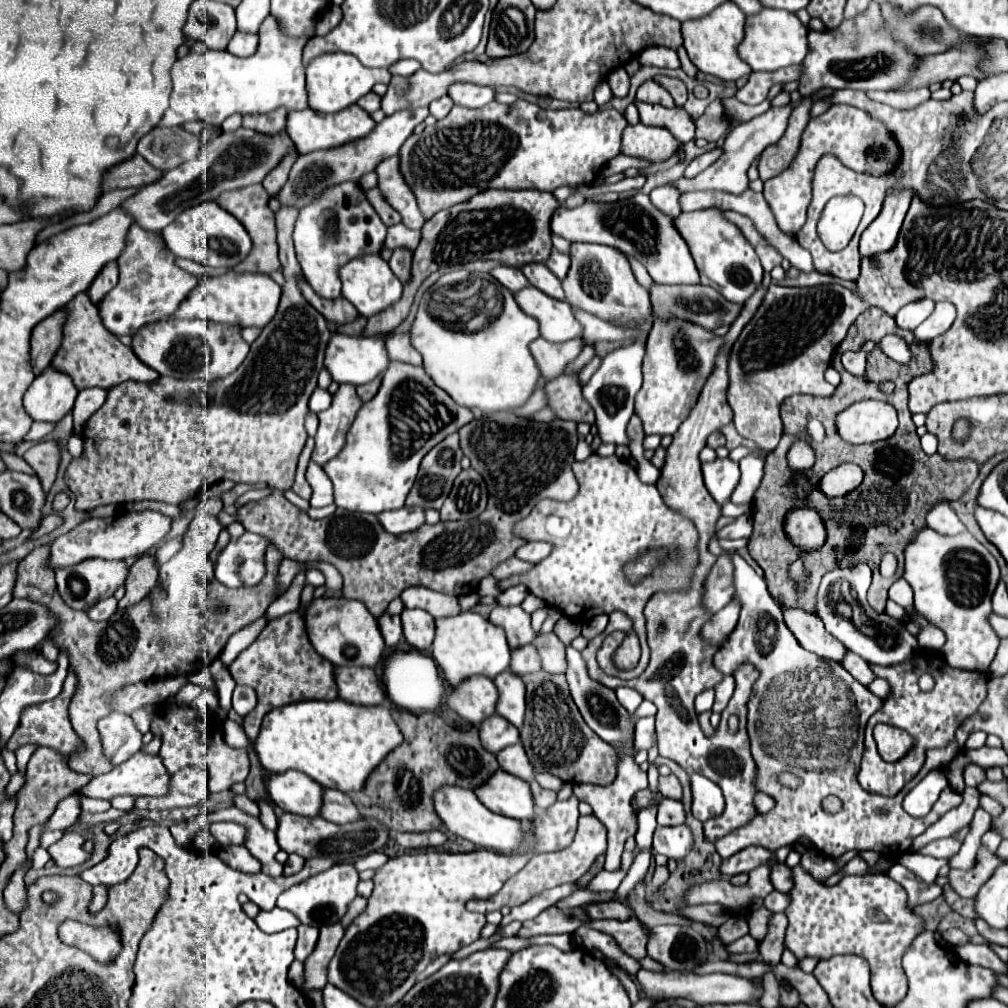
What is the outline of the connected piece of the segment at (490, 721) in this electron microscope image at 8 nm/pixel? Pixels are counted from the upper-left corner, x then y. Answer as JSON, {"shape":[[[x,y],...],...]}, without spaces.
{"shape":[[[493,714],[485,718],[485,722],[481,722],[479,736],[481,736],[481,744],[489,752],[497,752],[503,750],[505,746],[519,742],[519,730],[499,714]]]}

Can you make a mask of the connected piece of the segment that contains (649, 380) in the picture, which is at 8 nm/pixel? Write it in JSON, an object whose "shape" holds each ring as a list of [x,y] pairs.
{"shape":[[[657,320],[653,324],[649,338],[647,338],[647,354],[643,358],[643,388],[637,392],[637,398],[635,398],[635,414],[643,420],[645,434],[667,436],[667,434],[677,432],[679,424],[689,416],[689,410],[695,406],[697,394],[701,392],[705,378],[709,378],[709,374],[713,372],[715,356],[719,348],[723,348],[723,344],[725,344],[725,336],[717,338],[709,330],[701,326],[693,326],[691,322]]]}

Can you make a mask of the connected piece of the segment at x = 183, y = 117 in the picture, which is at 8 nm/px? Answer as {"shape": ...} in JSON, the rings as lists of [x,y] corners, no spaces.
{"shape":[[[267,16],[259,28],[259,46],[257,52],[249,58],[233,58],[227,50],[211,50],[205,48],[199,54],[199,42],[193,44],[191,52],[185,58],[179,58],[171,68],[173,92],[171,106],[165,110],[161,126],[181,126],[191,120],[201,120],[213,126],[221,126],[223,120],[231,114],[265,114],[275,110],[277,106],[285,106],[287,110],[303,110],[307,108],[307,90],[305,90],[305,66],[303,66],[303,46],[309,36],[293,38],[283,32],[281,24],[275,16]]]}

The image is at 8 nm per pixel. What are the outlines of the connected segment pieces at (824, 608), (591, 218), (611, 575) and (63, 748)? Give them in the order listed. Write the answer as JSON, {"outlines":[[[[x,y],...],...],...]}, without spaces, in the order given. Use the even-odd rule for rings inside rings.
{"outlines":[[[[857,564],[857,566],[849,566],[849,568],[835,568],[831,572],[827,572],[819,584],[819,590],[817,590],[817,604],[815,604],[815,616],[819,616],[825,624],[825,630],[835,636],[847,650],[855,652],[857,656],[861,656],[863,660],[867,660],[869,664],[899,664],[903,662],[905,658],[909,658],[909,654],[913,654],[917,650],[917,640],[915,636],[911,636],[905,626],[887,616],[887,614],[877,614],[869,604],[867,604],[867,591],[872,581],[872,571],[867,564]],[[841,584],[849,584],[851,588],[851,596],[855,598],[855,602],[859,602],[861,610],[865,612],[865,616],[869,618],[867,624],[863,626],[855,626],[855,622],[851,620],[851,616],[843,616],[839,612],[839,596],[835,594],[837,592],[837,586]]],[[[641,192],[613,204],[585,200],[581,206],[571,210],[559,206],[551,216],[551,234],[569,242],[595,242],[623,250],[623,254],[635,256],[657,284],[699,284],[699,272],[685,240],[673,228],[671,218],[659,214],[649,196]]],[[[591,454],[583,462],[573,462],[573,472],[579,482],[579,494],[573,500],[569,500],[569,502],[541,500],[531,510],[531,514],[525,520],[517,522],[517,526],[515,526],[515,534],[521,538],[549,542],[553,546],[551,554],[545,560],[541,560],[539,564],[535,564],[529,572],[515,574],[505,580],[497,580],[497,588],[507,590],[515,584],[525,584],[527,590],[531,594],[539,596],[541,600],[545,600],[547,606],[555,604],[565,616],[569,616],[571,620],[577,620],[577,622],[589,622],[593,616],[611,614],[615,610],[627,614],[633,622],[634,631],[641,640],[639,664],[629,672],[625,672],[625,670],[619,670],[611,660],[611,656],[620,646],[625,634],[609,634],[597,652],[597,661],[605,674],[619,676],[621,680],[631,680],[631,678],[637,678],[649,662],[649,646],[647,646],[647,638],[645,638],[645,618],[643,618],[643,608],[645,608],[647,600],[657,592],[687,592],[691,588],[691,578],[693,578],[693,570],[695,570],[695,544],[697,544],[695,526],[689,520],[681,518],[679,514],[673,514],[665,506],[657,486],[643,484],[639,480],[637,472],[627,462],[619,460],[617,456],[601,458],[597,454]],[[657,548],[669,550],[665,564],[655,568],[653,574],[645,576],[643,580],[631,584],[623,574],[623,566],[629,564],[631,560],[635,560],[639,554],[645,554],[647,550],[657,550]]],[[[67,674],[63,692],[61,692],[55,700],[49,700],[49,702],[43,702],[43,704],[37,704],[37,706],[27,708],[27,710],[23,712],[23,716],[21,716],[21,722],[19,722],[15,734],[9,738],[7,748],[9,748],[9,750],[17,750],[17,748],[23,746],[23,744],[49,746],[49,748],[61,752],[65,758],[67,758],[73,750],[77,750],[77,746],[81,746],[81,742],[77,742],[77,734],[73,734],[73,728],[69,726],[69,714],[67,714],[69,698],[73,696],[75,684],[77,684],[77,680],[73,678],[73,674]]]]}

